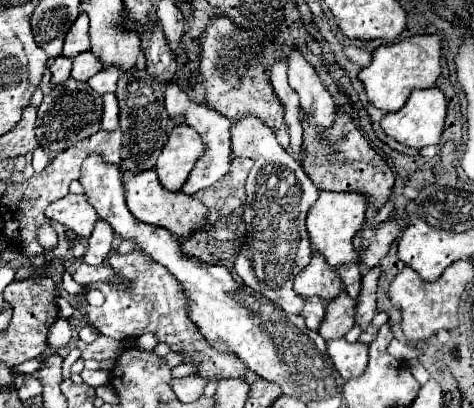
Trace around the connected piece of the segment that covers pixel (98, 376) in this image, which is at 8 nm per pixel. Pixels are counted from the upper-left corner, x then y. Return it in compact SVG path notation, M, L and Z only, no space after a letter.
M82 370L80 376L82 376L82 380L84 380L86 384L90 384L90 386L94 386L94 388L104 386L106 380L108 380L108 372L102 372L102 370Z

